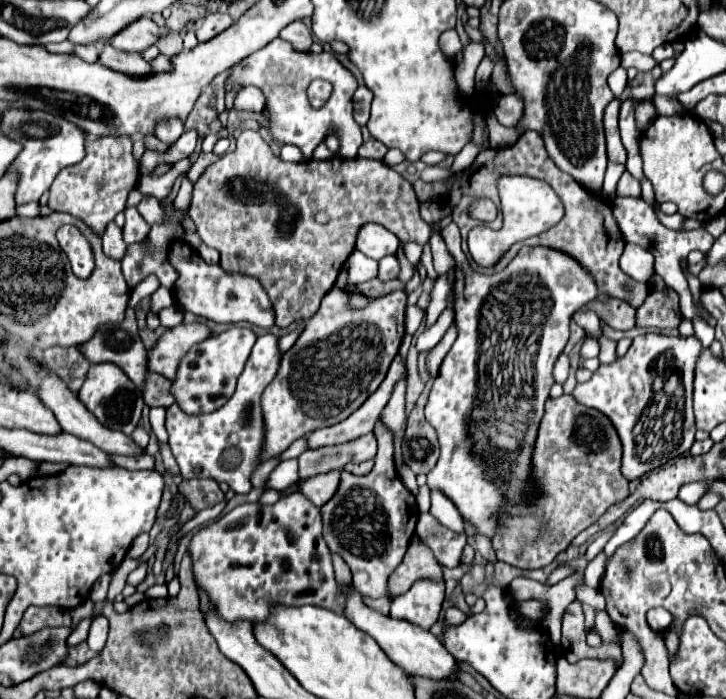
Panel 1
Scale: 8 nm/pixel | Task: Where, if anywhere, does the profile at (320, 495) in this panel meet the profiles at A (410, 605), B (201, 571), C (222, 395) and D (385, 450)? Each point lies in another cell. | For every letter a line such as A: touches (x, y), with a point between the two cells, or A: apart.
A: apart
B: touches (309, 499)
C: apart
D: touches (335, 491)

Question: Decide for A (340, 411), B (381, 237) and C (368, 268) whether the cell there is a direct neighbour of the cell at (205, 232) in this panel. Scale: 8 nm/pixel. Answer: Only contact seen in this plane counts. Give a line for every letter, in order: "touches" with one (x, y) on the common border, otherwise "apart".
A: touches (320, 303)
B: touches (379, 224)
C: touches (347, 258)

